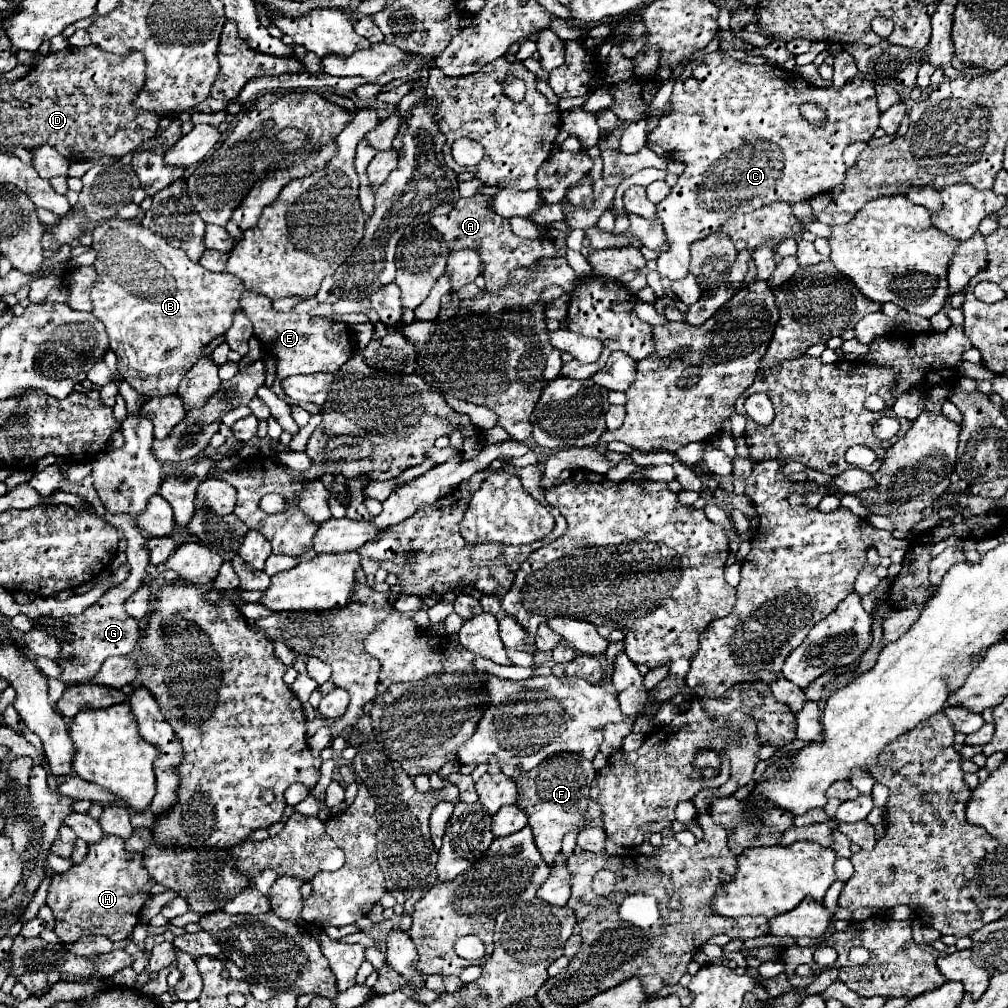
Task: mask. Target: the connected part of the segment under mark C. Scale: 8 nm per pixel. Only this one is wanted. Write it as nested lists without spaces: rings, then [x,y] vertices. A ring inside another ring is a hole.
[[[715,51],[715,53],[707,53],[707,55],[701,55],[697,59],[693,59],[685,71],[681,73],[681,77],[675,81],[675,87],[673,87],[673,95],[671,95],[671,103],[673,103],[673,111],[671,113],[665,113],[659,121],[659,127],[647,137],[647,147],[655,153],[673,153],[673,159],[675,161],[683,161],[685,163],[685,173],[679,175],[677,183],[673,185],[671,193],[667,199],[663,199],[659,205],[657,205],[657,217],[661,219],[661,223],[665,225],[665,235],[667,235],[667,241],[671,245],[669,251],[663,251],[657,259],[657,271],[661,273],[661,277],[665,279],[671,279],[671,281],[677,281],[677,279],[683,279],[687,277],[689,273],[689,245],[697,239],[703,239],[707,237],[709,233],[717,231],[727,219],[729,215],[733,213],[751,213],[759,207],[765,207],[769,203],[775,203],[775,201],[791,201],[791,203],[799,203],[799,201],[809,201],[811,197],[819,195],[819,193],[827,193],[831,191],[833,187],[841,185],[843,179],[845,179],[845,163],[843,163],[843,149],[855,141],[863,141],[863,139],[871,139],[873,133],[877,131],[879,127],[879,109],[877,109],[877,103],[875,103],[875,85],[867,79],[851,79],[851,83],[845,83],[839,91],[835,89],[823,89],[823,87],[813,87],[809,85],[807,81],[803,81],[803,77],[797,73],[797,71],[785,71],[777,65],[749,65],[749,63],[741,63],[721,51]],[[687,79],[697,79],[699,81],[699,87],[695,93],[687,93],[683,89],[683,83]],[[805,101],[813,101],[813,103],[821,103],[821,107],[825,111],[829,111],[829,123],[825,127],[813,127],[809,125],[801,115],[799,115],[799,105],[805,103]]]

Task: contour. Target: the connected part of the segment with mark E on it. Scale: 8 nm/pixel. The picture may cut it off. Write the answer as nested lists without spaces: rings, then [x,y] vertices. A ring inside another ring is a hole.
[[[245,291],[241,297],[241,307],[245,315],[251,319],[255,335],[265,345],[267,353],[275,357],[277,363],[277,381],[271,389],[279,387],[279,381],[297,375],[297,373],[335,373],[351,355],[353,355],[353,343],[351,343],[351,329],[345,323],[333,323],[325,317],[311,317],[309,313],[279,313],[273,309],[271,299],[259,293]]]

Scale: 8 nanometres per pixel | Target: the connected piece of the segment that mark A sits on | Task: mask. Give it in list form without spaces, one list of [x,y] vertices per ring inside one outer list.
[[[475,195],[471,199],[459,199],[459,207],[455,207],[449,215],[431,219],[431,225],[443,235],[449,249],[453,249],[453,251],[475,249],[481,253],[481,267],[483,267],[487,291],[495,293],[505,287],[511,269],[515,269],[519,265],[531,265],[539,257],[553,257],[555,245],[551,241],[547,241],[545,237],[535,239],[535,241],[517,237],[511,231],[509,221],[505,217],[499,217],[497,213],[493,213],[489,203],[491,203],[491,197],[485,197],[485,195]]]

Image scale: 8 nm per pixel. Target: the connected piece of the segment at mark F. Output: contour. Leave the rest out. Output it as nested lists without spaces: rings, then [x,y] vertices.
[[[563,753],[551,755],[551,759],[539,763],[539,767],[529,771],[529,775],[517,779],[517,807],[527,813],[535,845],[547,865],[553,865],[555,855],[561,851],[561,839],[565,837],[565,833],[585,829],[589,787],[593,783],[593,777],[595,769],[591,761],[579,759],[579,755]]]

